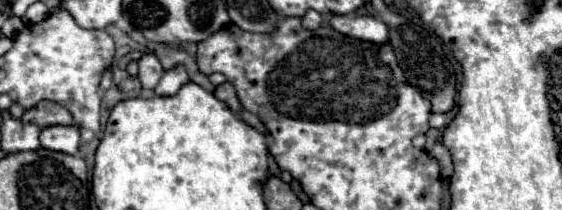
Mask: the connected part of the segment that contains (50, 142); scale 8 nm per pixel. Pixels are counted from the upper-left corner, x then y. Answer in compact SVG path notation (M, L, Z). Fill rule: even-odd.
M50 125L42 129L40 143L46 149L76 155L80 147L80 127L76 125Z

